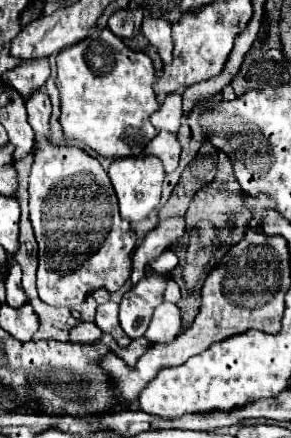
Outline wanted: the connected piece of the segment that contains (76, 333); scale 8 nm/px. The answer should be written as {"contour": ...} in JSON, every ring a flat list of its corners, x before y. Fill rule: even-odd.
{"contour":[[81,323,71,331,71,343,95,343,101,335,101,329,95,323]]}

